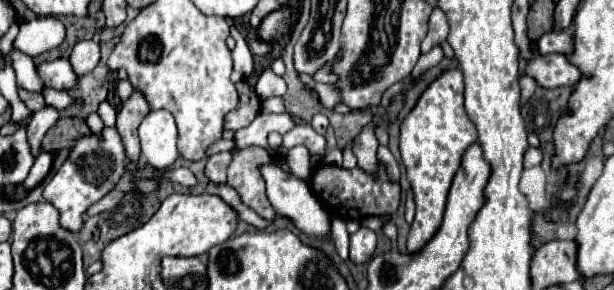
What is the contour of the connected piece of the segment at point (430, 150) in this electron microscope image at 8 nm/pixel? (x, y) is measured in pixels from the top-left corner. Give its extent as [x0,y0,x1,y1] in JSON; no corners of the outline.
[399,68,477,254]

